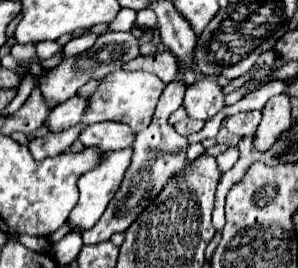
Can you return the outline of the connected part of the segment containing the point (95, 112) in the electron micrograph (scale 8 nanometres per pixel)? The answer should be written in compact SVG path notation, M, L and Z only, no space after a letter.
M113 71L101 81L99 89L91 95L89 109L81 117L81 123L83 125L93 125L101 121L129 123L129 127L133 127L133 133L137 135L151 125L153 111L157 107L157 101L163 89L165 89L165 83L154 74L143 71Z

